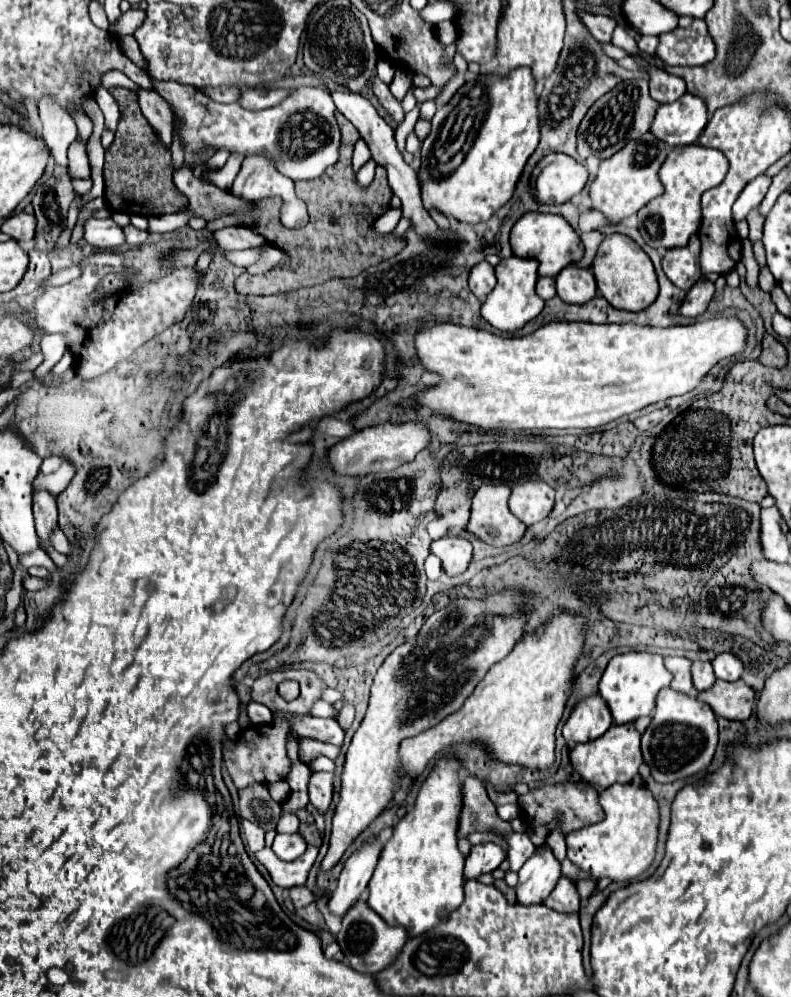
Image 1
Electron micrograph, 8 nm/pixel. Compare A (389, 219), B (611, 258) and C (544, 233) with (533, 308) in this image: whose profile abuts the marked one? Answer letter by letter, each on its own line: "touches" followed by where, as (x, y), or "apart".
A: apart
B: apart
C: touches (530, 258)

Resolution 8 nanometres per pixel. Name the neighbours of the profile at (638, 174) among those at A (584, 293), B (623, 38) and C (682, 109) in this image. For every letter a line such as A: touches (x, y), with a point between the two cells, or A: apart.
A: apart
B: apart
C: touches (659, 139)

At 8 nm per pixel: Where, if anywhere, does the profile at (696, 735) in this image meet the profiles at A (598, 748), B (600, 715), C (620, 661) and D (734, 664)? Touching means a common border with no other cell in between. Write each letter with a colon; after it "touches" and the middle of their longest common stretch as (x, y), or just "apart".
A: touches (640, 749)
B: apart
C: touches (656, 698)
D: apart

